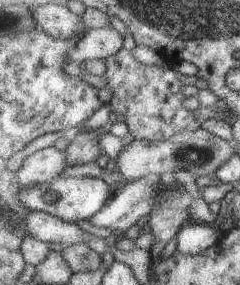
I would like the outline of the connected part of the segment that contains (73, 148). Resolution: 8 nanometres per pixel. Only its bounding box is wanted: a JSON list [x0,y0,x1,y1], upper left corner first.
[65,124,108,167]

